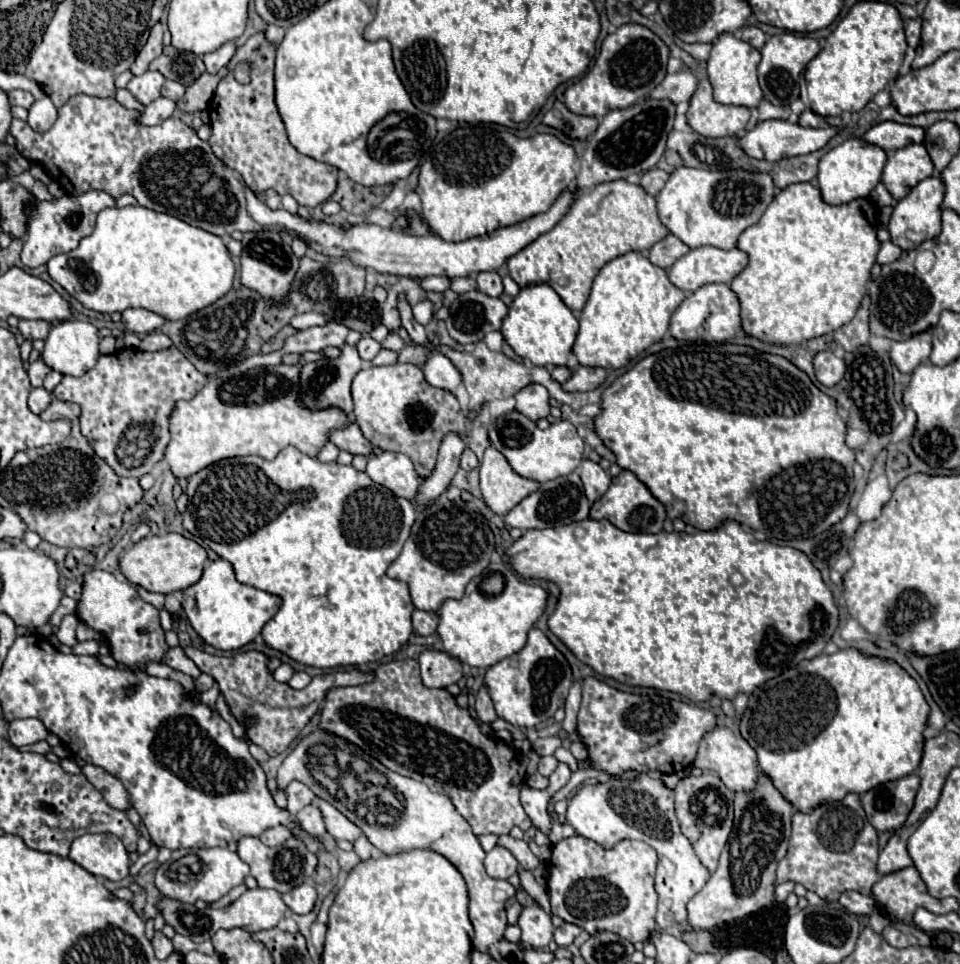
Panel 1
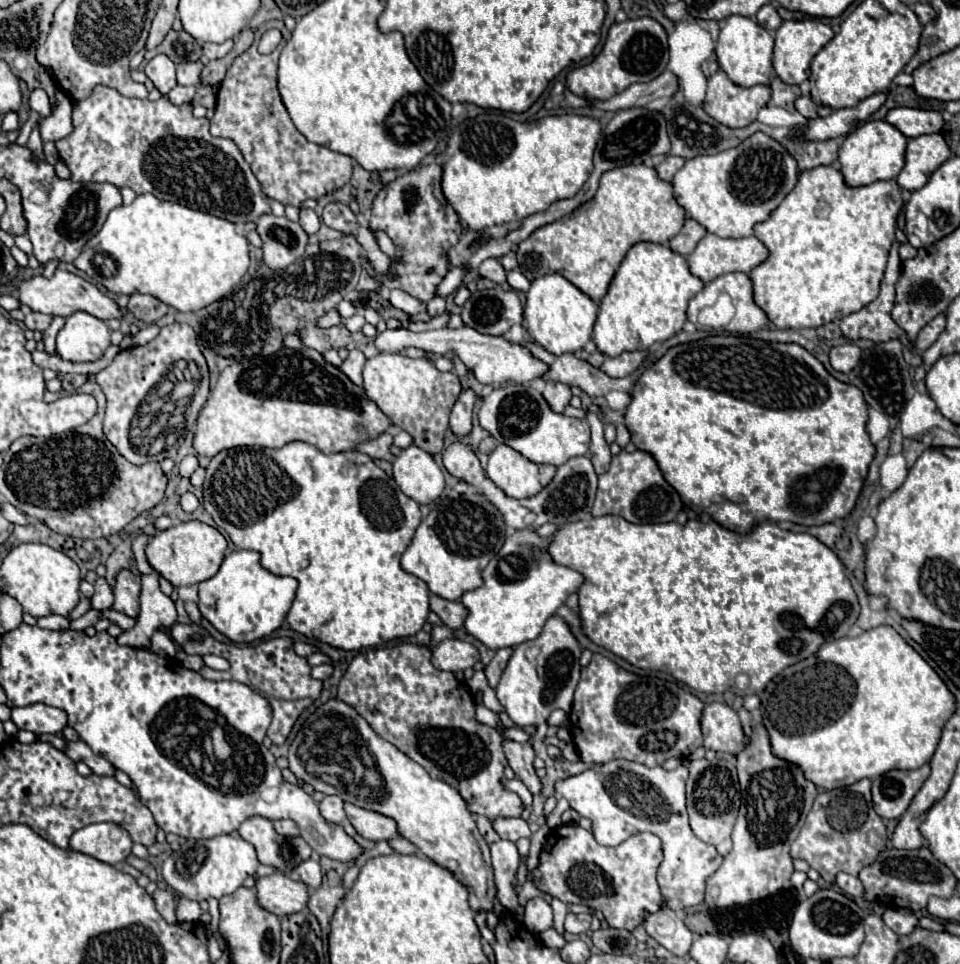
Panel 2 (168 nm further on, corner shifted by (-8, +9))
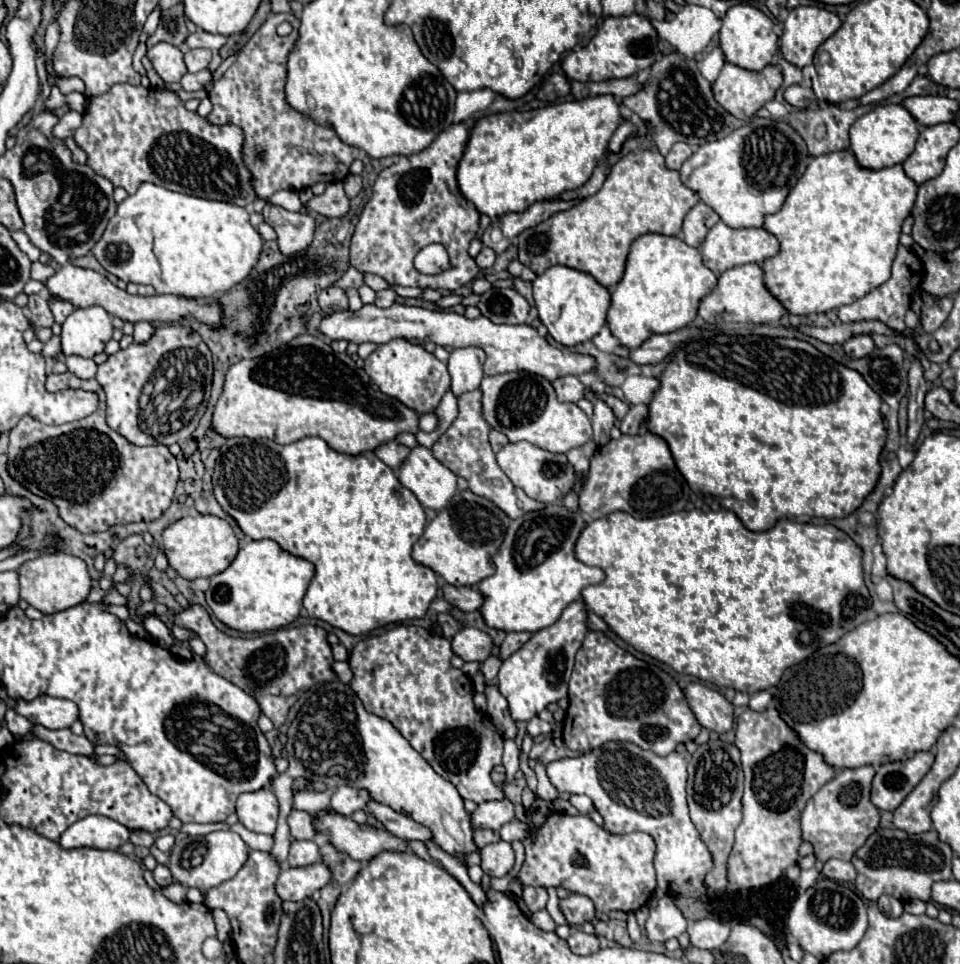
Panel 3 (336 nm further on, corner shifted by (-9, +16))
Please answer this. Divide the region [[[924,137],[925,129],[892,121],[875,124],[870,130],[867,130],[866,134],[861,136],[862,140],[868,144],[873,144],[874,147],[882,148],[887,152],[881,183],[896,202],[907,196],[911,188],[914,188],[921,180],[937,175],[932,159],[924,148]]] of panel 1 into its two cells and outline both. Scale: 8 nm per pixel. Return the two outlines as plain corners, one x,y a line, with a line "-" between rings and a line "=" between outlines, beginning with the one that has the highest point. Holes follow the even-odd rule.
892,121
875,124
861,136
868,144
882,148
887,153
904,148
908,144
923,143
924,137
925,129
=
912,143
887,153
881,183
897,202
918,182
935,175
937,170
923,143

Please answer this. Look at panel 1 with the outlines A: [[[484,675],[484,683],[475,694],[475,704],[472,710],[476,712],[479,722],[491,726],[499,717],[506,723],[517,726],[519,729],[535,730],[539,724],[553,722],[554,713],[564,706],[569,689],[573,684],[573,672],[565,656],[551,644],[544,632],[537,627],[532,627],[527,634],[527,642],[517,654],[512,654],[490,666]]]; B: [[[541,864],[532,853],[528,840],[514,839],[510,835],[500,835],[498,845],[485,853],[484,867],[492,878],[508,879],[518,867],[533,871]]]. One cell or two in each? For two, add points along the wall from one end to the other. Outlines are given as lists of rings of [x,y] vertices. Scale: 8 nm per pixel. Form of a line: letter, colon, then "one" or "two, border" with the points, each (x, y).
A: two, border (483, 684), (491, 701), (498, 717)
B: two, border (498, 845), (503, 845), (520, 866)

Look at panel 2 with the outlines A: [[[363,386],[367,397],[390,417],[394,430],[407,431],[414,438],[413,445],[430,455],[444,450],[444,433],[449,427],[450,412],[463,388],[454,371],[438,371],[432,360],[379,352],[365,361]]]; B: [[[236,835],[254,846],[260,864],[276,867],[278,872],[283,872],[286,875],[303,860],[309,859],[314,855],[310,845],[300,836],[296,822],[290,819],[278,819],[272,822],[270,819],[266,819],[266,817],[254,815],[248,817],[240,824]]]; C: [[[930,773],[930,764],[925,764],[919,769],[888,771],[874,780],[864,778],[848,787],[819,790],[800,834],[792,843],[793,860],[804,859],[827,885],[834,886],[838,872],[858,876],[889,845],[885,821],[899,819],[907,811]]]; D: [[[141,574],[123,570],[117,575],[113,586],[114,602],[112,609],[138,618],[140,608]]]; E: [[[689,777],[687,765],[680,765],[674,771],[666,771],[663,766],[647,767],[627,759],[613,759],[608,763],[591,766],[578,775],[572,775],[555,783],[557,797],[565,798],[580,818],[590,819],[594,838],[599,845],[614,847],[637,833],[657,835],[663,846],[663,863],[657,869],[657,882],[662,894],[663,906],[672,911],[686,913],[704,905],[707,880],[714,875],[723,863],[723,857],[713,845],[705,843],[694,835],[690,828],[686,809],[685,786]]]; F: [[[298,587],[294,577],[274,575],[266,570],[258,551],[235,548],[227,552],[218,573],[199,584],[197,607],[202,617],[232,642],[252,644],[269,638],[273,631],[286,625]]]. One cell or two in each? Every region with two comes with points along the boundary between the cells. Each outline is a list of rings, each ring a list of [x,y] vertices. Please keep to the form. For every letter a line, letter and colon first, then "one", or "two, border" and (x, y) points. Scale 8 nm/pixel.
A: one
B: two, border (273, 822), (273, 827), (280, 834), (293, 837), (299, 836)
C: two, border (871, 780), (870, 795), (873, 809), (884, 821)
D: one
E: one
F: one

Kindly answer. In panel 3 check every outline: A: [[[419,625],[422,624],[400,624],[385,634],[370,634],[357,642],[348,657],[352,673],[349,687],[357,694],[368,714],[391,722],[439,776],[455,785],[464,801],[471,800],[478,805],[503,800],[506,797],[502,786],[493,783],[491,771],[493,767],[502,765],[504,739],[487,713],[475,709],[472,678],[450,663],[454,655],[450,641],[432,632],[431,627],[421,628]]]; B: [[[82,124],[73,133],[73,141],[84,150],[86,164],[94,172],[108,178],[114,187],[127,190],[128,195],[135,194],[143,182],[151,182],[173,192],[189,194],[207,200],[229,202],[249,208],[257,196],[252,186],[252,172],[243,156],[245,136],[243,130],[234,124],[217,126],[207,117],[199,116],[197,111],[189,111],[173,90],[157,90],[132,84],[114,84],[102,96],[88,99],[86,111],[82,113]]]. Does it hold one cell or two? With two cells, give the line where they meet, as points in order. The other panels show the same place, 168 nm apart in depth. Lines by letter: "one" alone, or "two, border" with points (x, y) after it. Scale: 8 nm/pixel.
A: one
B: one

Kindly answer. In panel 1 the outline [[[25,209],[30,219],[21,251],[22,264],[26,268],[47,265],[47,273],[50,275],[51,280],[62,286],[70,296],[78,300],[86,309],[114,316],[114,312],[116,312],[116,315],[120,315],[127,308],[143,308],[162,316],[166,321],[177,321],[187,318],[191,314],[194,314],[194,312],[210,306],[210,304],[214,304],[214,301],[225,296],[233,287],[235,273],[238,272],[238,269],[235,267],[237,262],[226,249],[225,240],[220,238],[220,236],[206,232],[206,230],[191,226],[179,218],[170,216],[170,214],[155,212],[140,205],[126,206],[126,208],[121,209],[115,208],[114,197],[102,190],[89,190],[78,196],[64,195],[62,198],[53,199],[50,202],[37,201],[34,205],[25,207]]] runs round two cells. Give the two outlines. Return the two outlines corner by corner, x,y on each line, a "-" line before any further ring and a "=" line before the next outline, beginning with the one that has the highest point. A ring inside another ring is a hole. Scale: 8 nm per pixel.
89,190
78,196
64,195
49,201
37,201
25,207
30,216
21,251
22,264
27,268
47,265
51,257
74,250
82,239
94,231
96,219
101,210
115,208
115,199
102,190
=
136,205
101,210
92,234
82,239
74,250
51,257
47,263
47,273
51,280
62,286
86,309
114,316
114,312
120,315
127,308
143,308
162,316
166,321
177,321
225,296
233,287
235,273
238,272
236,264
220,236
191,226
170,214

